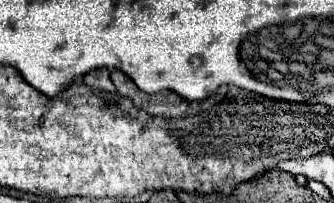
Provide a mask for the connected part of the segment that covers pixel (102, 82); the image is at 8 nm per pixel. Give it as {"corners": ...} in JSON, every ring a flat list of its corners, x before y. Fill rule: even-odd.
{"corners":[[97,69,97,71,91,71,83,77,83,81,93,87,93,89,103,89,103,91,115,91,111,79,109,79,109,69]]}

